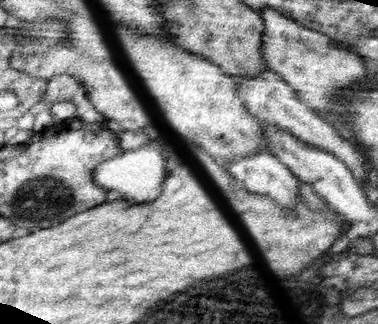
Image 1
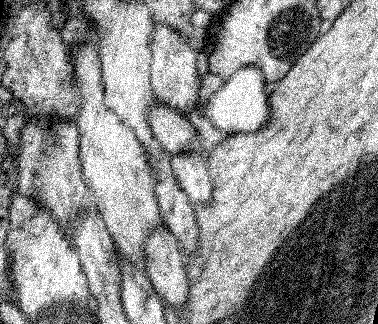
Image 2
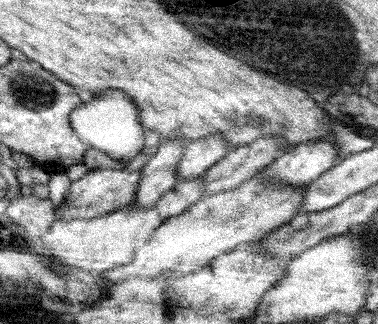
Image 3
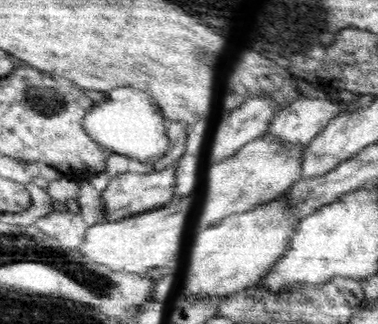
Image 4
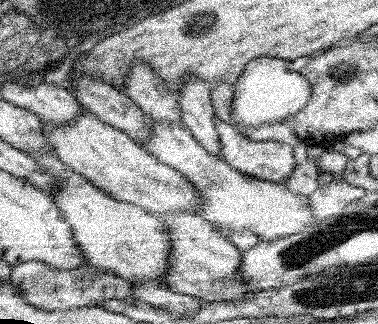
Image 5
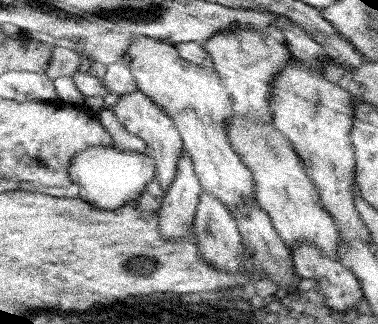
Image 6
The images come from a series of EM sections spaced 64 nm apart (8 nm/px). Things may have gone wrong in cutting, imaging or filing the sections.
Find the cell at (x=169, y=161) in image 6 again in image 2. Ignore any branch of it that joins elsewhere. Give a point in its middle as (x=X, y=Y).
(x=172, y=70)

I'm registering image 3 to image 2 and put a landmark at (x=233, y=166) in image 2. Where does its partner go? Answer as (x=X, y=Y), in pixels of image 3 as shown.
(x=173, y=124)

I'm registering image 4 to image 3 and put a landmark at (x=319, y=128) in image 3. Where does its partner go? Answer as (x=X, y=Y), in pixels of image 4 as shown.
(x=298, y=97)

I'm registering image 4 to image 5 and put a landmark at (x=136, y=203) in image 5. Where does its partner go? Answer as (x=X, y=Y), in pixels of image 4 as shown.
(x=223, y=214)

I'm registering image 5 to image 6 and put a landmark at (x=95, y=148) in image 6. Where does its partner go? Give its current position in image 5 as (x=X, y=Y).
(x=291, y=110)

